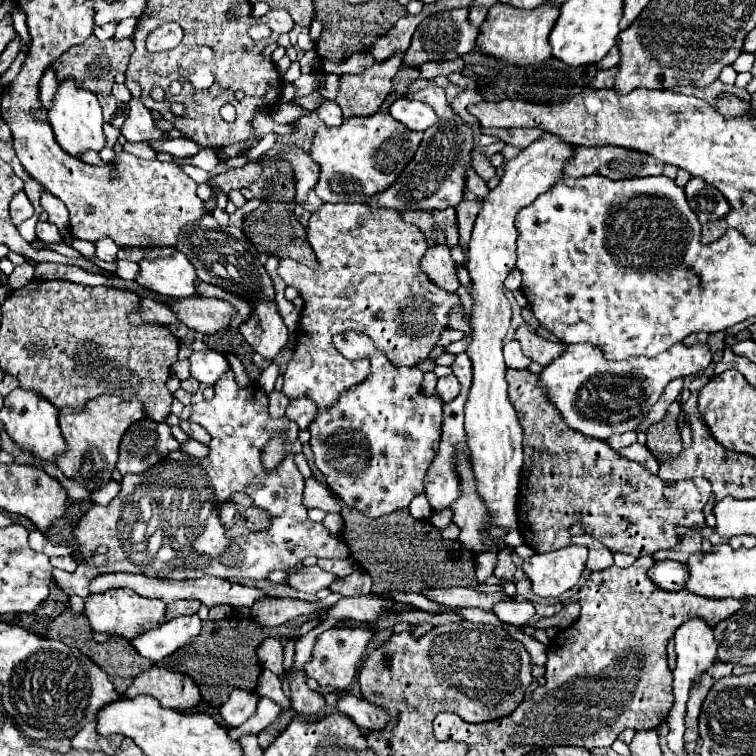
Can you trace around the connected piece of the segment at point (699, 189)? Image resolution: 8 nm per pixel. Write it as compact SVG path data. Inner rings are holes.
M691 179L685 185L685 195L687 195L689 207L699 217L699 223L719 219L731 211L731 205L727 203L727 199L715 187L707 185L701 179Z

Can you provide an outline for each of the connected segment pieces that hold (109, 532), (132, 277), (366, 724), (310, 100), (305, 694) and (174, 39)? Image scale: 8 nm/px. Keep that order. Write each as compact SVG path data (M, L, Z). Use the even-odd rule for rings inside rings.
M229 371L215 383L215 397L211 401L201 401L191 407L191 421L197 421L203 425L209 435L209 455L203 459L193 459L187 453L171 453L163 457L157 465L151 469L137 473L137 475L125 475L121 481L119 495L105 507L93 505L89 513L79 521L73 535L79 541L79 549L85 557L91 559L77 567L75 573L67 571L55 571L53 579L55 583L67 593L67 595L79 595L87 597L87 581L105 573L115 571L127 571L127 573L141 573L149 577L159 579L197 579L203 575L213 575L221 579L267 579L271 571L283 569L291 571L297 569L303 559L307 557L329 557L329 559L345 559L349 557L349 549L343 539L331 537L327 529L321 523L311 523L307 517L307 509L303 507L303 485L305 479L299 473L293 455L287 453L283 463L279 463L279 469L275 473L267 473L263 469L261 453L263 445L271 441L271 437L283 437L287 443L297 441L299 427L297 423L289 421L287 417L273 419L267 411L267 393L259 385L239 387L233 379L233 373ZM235 491L245 491L253 503L257 503L261 509L265 509L271 517L271 527L267 531L249 533L239 539L225 539L223 525L219 523L219 505L229 501ZM105 545L109 551L99 555L97 547Z
M117 259L117 275L125 281L137 281L137 273L139 273L139 265L137 263L129 263L129 261L121 261Z
M343 693L337 699L337 711L343 715L349 715L361 729L383 729L389 721L389 715L383 709L351 693Z
M313 91L309 97L303 97L303 99L297 99L295 103L297 105L301 105L301 107L305 107L309 113L313 111L313 109L317 109L319 107L319 103L323 101L323 97L317 93L317 91Z
M297 673L295 677L291 677L291 705L301 717L319 715L327 707L325 697L305 685L305 673Z
M169 21L165 25L161 25L159 29L155 29L149 35L149 51L167 51L173 49L181 43L183 39L183 29L179 23Z

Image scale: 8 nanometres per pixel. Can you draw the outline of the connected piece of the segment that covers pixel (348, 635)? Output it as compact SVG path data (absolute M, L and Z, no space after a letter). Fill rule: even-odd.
M331 627L325 633L321 633L317 637L317 643L313 647L311 659L305 665L305 673L307 677L313 677L323 689L341 689L345 691L355 677L355 671L359 669L359 663L365 657L365 649L369 645L373 631L371 629L363 629L363 627Z

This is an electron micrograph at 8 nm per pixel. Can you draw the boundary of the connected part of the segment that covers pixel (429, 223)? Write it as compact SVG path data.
M447 207L443 211L437 211L437 209L435 211L407 209L407 211L403 211L403 219L417 225L419 229L423 229L429 245L445 243L449 247L455 247L457 241L459 241L457 219L455 219L455 209L453 207Z

